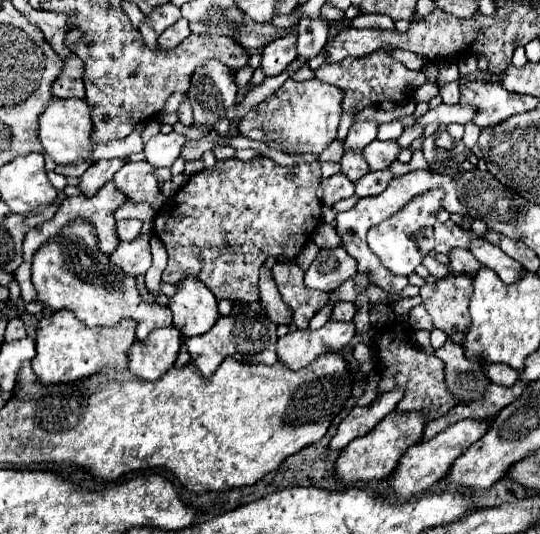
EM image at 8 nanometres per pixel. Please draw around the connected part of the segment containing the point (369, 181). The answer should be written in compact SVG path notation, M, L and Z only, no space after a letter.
M388 169L366 173L358 183L356 183L356 195L358 197L372 197L382 193L392 179L392 173Z

